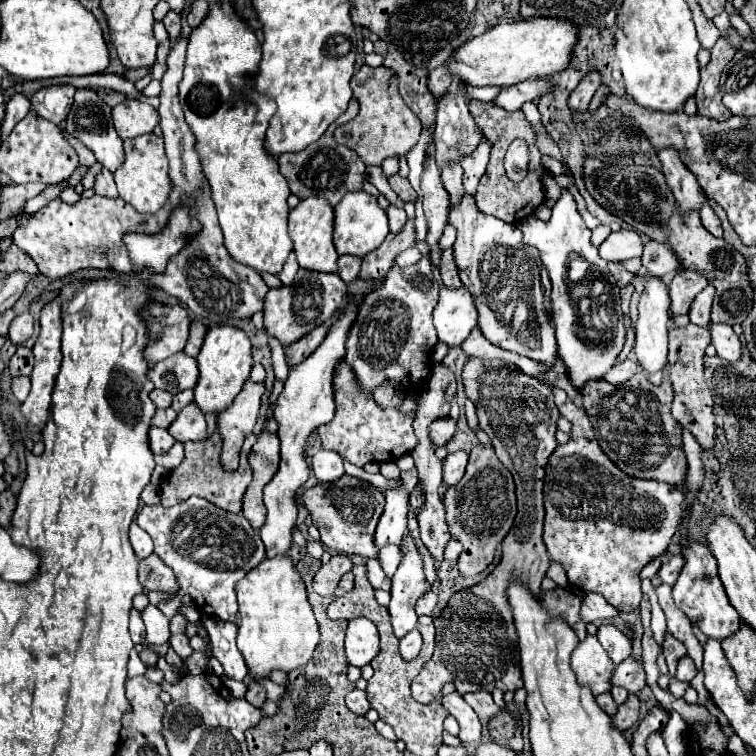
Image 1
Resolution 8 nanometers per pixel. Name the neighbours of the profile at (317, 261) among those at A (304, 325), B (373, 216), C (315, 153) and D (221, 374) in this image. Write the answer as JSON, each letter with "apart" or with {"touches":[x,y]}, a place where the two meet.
{"A":{"touches":[317,271]},"B":{"touches":[332,232]},"C":{"touches":[319,198]},"D":"apart"}

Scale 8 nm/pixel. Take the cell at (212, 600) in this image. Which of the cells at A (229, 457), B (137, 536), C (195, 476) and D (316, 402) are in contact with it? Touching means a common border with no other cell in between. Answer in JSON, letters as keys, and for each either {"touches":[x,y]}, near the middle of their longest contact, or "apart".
{"A":"apart","B":{"touches":[146,532]},"C":{"touches":[205,499]},"D":{"touches":[262,542]}}

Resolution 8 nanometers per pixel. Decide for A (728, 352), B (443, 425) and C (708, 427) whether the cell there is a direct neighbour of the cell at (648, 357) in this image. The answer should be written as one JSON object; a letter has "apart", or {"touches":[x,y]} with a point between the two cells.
{"A":"apart","B":"apart","C":{"touches":[668,346]}}

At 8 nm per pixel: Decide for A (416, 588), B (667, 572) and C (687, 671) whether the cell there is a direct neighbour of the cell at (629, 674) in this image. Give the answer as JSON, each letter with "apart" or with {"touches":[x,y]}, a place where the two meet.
{"A":"apart","B":"apart","C":"apart"}

